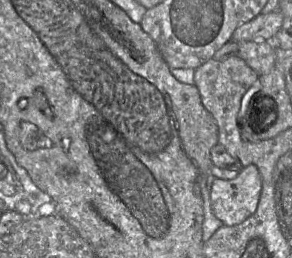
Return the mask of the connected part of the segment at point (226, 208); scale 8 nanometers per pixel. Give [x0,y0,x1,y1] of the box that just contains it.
[209,165,261,226]

